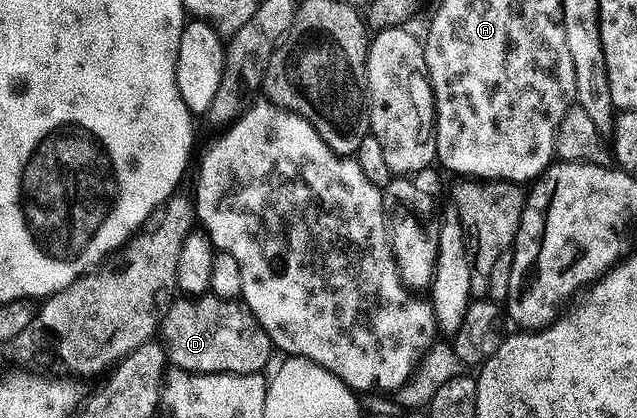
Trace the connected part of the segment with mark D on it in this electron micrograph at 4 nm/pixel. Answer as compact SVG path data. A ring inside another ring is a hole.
M212 294L174 299L160 322L159 340L172 367L197 374L260 373L273 355L268 334L246 305Z

